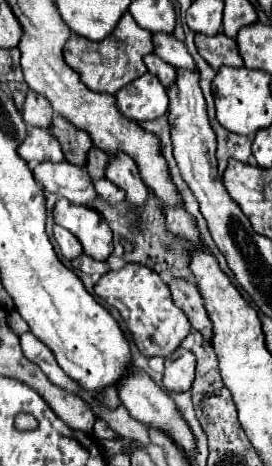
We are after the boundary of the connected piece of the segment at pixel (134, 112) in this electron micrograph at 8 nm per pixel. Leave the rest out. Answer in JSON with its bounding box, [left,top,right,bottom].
[115,73,169,123]

